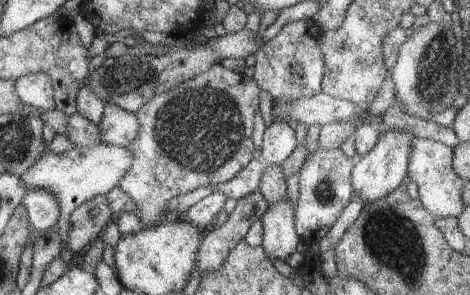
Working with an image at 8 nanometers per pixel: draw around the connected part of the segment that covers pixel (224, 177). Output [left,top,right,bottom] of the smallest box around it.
[118,64,259,227]

